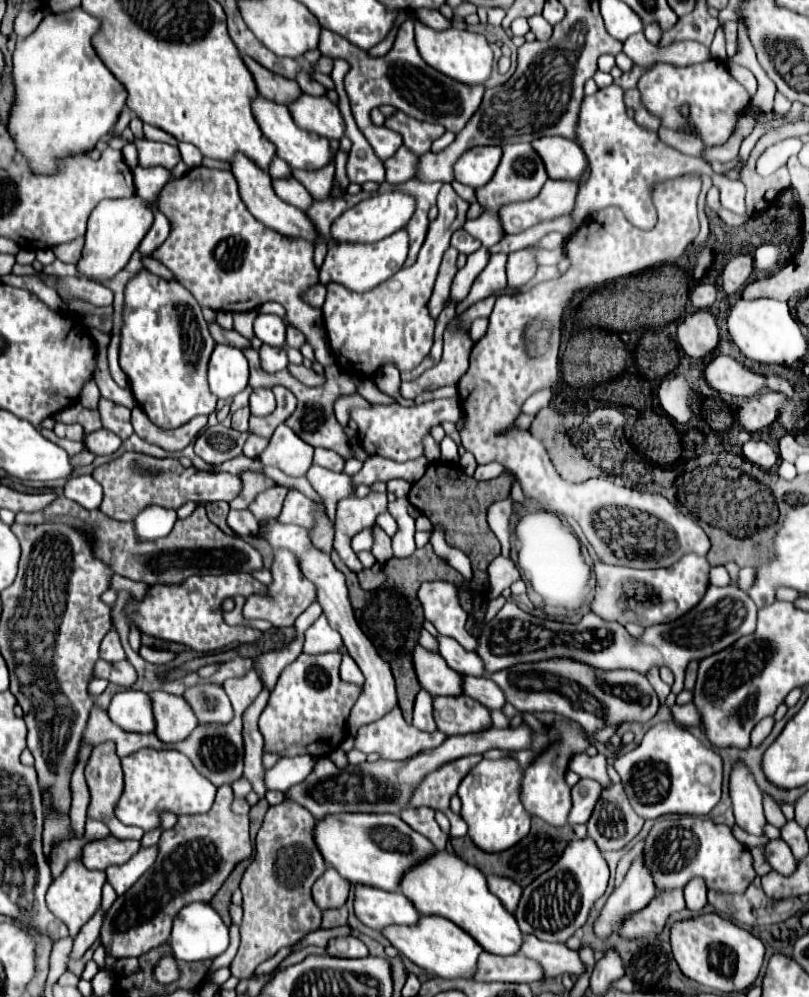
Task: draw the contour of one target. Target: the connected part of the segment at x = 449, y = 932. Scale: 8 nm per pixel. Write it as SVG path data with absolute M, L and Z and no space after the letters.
M422 915L416 925L388 925L382 929L382 935L412 963L444 979L472 977L476 971L478 955L482 953L482 947L470 935L458 929L458 925L452 921L446 921L438 915Z

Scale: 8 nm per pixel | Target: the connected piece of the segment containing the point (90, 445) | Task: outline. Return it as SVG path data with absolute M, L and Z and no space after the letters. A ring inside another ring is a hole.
M98 429L98 431L86 435L84 445L94 455L112 455L122 445L122 439L114 433L110 433L108 429Z

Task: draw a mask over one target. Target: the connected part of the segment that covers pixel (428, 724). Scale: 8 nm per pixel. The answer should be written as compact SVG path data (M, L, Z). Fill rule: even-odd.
M420 691L416 695L414 703L414 725L422 731L436 731L436 723L432 717L432 695L426 691Z

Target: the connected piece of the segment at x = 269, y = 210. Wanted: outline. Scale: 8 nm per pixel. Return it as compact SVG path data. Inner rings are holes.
M236 153L236 155L234 155L234 159L230 161L230 167L232 167L232 173L234 173L236 181L238 181L238 193L240 193L242 201L244 201L244 205L248 207L248 211L250 211L258 221L262 221L264 225L268 225L270 229L274 229L274 231L278 231L278 233L282 233L282 235L302 237L302 239L308 239L308 241L312 241L312 243L316 241L316 229L314 229L312 221L308 219L308 215L302 213L300 209L296 209L294 205L282 201L282 199L274 193L274 189L272 189L272 179L270 179L270 175L268 175L264 169L260 169L252 159L248 159L248 157L242 155L242 153Z

